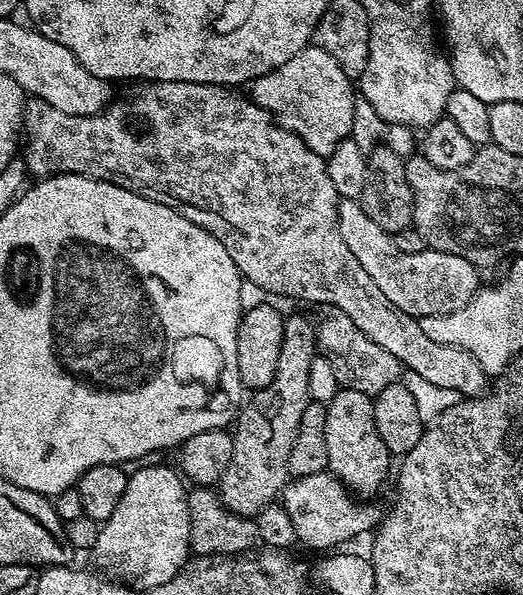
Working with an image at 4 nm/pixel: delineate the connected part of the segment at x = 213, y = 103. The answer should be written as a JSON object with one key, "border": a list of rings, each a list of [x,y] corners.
{"border":[[[152,80],[137,85],[134,96],[127,100],[119,99],[111,103],[110,107],[94,116],[73,116],[64,114],[64,110],[56,110],[48,106],[48,102],[27,99],[22,115],[22,136],[24,137],[25,171],[34,175],[34,178],[45,178],[48,176],[59,176],[60,174],[80,174],[88,178],[96,178],[104,182],[112,182],[124,190],[132,190],[132,194],[140,194],[152,202],[160,202],[188,218],[188,222],[196,222],[204,230],[216,238],[216,242],[224,245],[224,250],[232,254],[232,262],[236,262],[238,273],[243,281],[255,283],[265,294],[274,296],[287,296],[290,300],[307,300],[311,306],[327,304],[332,306],[335,312],[343,312],[376,346],[384,346],[388,354],[392,354],[400,363],[404,362],[404,354],[408,350],[416,348],[428,348],[428,334],[424,334],[421,323],[413,316],[404,313],[390,304],[384,294],[380,292],[376,283],[368,276],[367,271],[356,260],[355,255],[348,250],[347,244],[340,236],[340,228],[337,226],[337,210],[340,197],[336,194],[336,186],[332,186],[332,178],[328,178],[326,161],[323,156],[316,154],[316,150],[308,150],[308,146],[299,136],[282,128],[278,121],[270,113],[255,104],[253,99],[237,96],[235,89],[220,84],[201,84],[200,82],[164,82],[163,80]]]}

